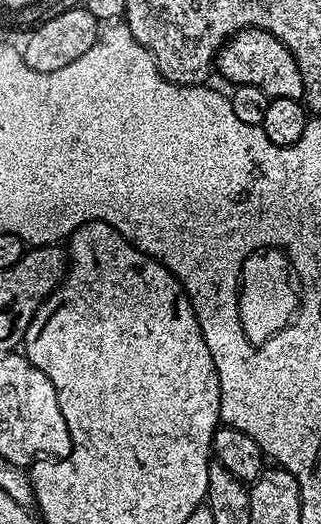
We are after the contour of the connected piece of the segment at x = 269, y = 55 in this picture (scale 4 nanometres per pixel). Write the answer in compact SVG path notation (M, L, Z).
M243 28L229 37L217 53L215 68L218 73L221 71L223 79L230 80L230 85L259 86L259 90L263 90L263 94L270 98L305 99L303 74L299 74L299 66L291 50L287 50L279 38L262 28Z

